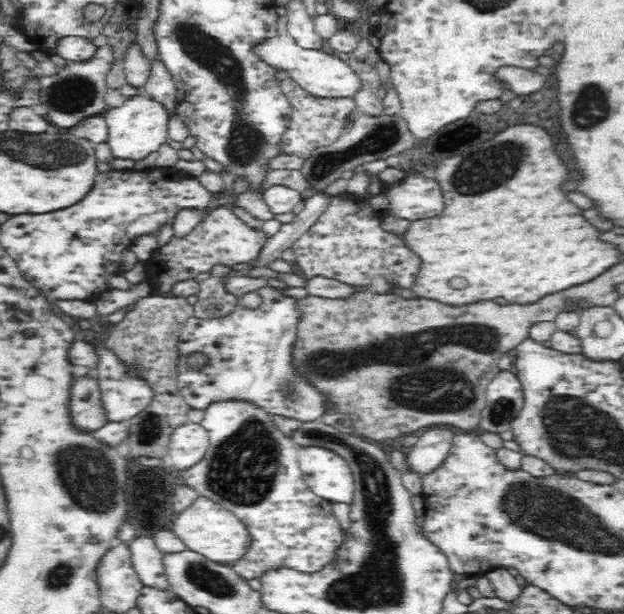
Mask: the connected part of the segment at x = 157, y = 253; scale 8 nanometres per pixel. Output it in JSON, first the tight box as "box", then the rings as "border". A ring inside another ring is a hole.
{"box":[145,205,265,295],"border":[[[230,205],[217,206],[185,234],[174,233],[167,242],[157,244],[151,258],[145,261],[145,278],[155,292],[163,295],[176,282],[194,279],[200,273],[213,271],[216,267],[231,268],[247,262],[265,239],[262,231],[249,228],[237,218]]]}

